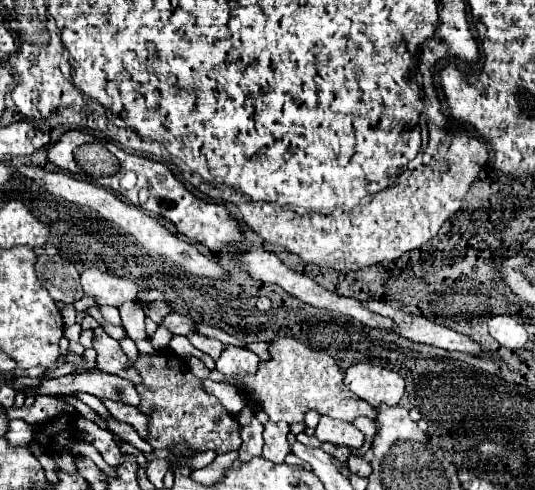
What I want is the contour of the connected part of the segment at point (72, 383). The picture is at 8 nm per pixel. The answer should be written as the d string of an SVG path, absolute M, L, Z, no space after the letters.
M99 369L55 379L43 379L39 387L23 389L25 395L71 395L75 391L85 391L99 399L113 399L133 407L139 407L141 401L133 383Z

